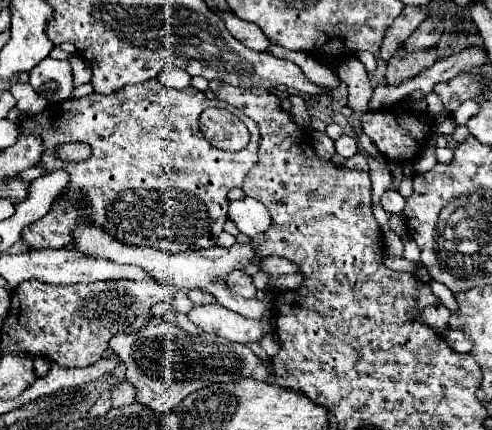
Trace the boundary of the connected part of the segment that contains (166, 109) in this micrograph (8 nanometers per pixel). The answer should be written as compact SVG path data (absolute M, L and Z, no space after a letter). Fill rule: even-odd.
M153 77L151 81L145 81L145 83L139 83L139 85L127 85L127 89L119 89L119 93L111 93L111 95L107 95L107 97L103 97L103 95L99 95L99 93L91 93L91 95L85 95L85 97L81 97L81 99L75 99L75 97L73 97L73 99L67 99L67 101L63 101L63 103L47 105L47 107L45 107L43 111L39 111L39 113L23 115L23 121L19 121L19 133L41 137L43 149L45 149L43 155L41 155L41 159L39 159L39 163L37 163L35 167L45 169L47 173L53 173L53 171L57 171L57 169L65 169L65 171L71 175L69 185L67 185L67 187L63 189L63 193L59 195L59 201L55 201L55 203L51 205L49 213L23 229L23 233L21 233L21 243L25 245L25 249L67 249L67 247L71 249L73 231L75 231L75 225L77 225L81 219L85 219L85 221L89 221L91 225L103 229L105 233L113 235L113 237L119 239L121 243L137 245L137 247L153 247L153 249L159 249L159 251L173 251L173 253L177 253L177 251L189 251L189 249L199 251L199 249L207 249L207 247L215 245L219 233L223 231L223 223L225 223L225 219L227 219L227 205L229 205L227 193L229 193L229 189L243 185L245 175L247 175L249 169L257 163L257 151L259 151L259 129L257 129L257 123L251 121L251 119L247 119L247 117L243 119L243 123L249 127L251 141L249 141L249 145L247 145L245 149L235 151L235 153L231 153L231 151L221 151L221 149L213 147L213 145L205 139L205 135L203 135L201 129L199 129L199 115L201 115L207 107L219 107L219 105L225 105L225 103L221 103L219 99L211 99L211 101L209 101L203 91L197 91L197 89L193 89L193 87L187 87L187 89L177 91L177 89L165 87L159 77ZM65 141L85 141L85 143L89 143L89 145L93 147L93 155L91 155L87 161L83 161L83 163L65 163L65 161L61 161L61 159L55 155L57 143L65 143Z

